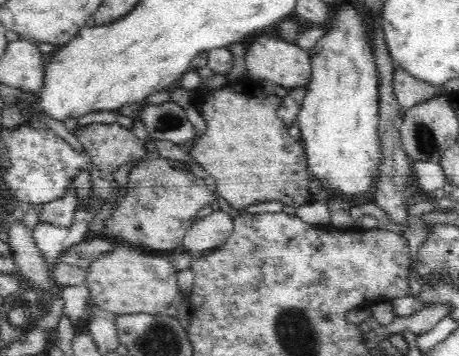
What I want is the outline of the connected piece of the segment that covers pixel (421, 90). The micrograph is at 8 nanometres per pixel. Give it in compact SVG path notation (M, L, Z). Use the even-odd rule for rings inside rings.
M400 67L396 68L392 83L395 98L401 105L401 118L395 122L397 126L401 124L402 116L408 108L432 99L437 94L437 85L419 80Z

